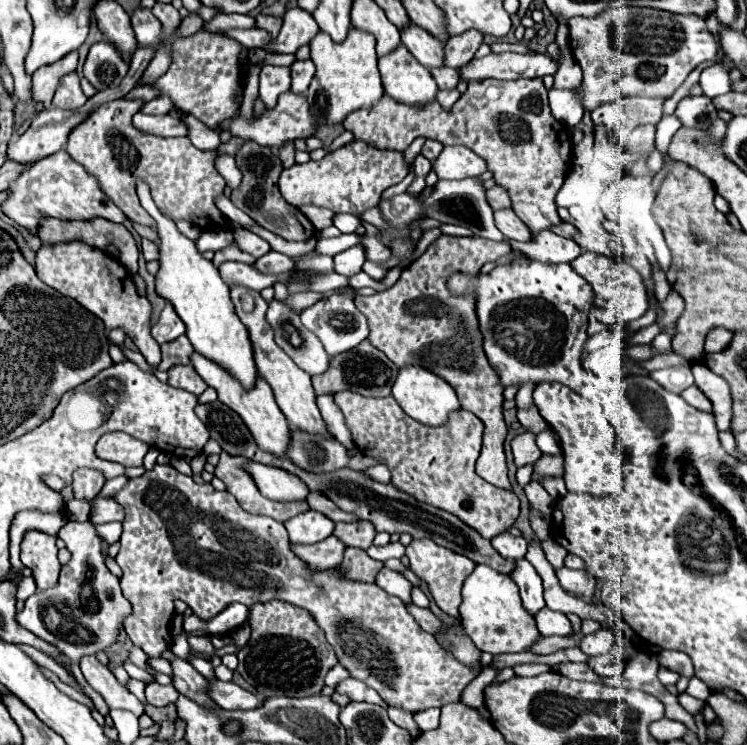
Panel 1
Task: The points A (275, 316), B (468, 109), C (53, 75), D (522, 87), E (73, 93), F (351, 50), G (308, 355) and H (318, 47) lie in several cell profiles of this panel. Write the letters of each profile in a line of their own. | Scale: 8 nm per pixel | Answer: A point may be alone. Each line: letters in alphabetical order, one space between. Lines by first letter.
A G
B D
C
E
F H

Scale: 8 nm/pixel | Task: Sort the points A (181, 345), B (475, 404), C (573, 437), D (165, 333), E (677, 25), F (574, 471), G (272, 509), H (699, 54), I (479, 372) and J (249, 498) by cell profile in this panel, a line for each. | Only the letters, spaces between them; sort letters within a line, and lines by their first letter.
A
B I
C F
D
E H
G J

